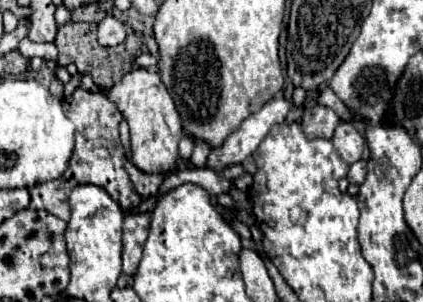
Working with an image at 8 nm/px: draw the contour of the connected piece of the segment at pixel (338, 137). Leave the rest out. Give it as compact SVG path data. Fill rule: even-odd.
M339 123L333 135L333 147L345 163L355 163L365 155L365 141L351 123Z

